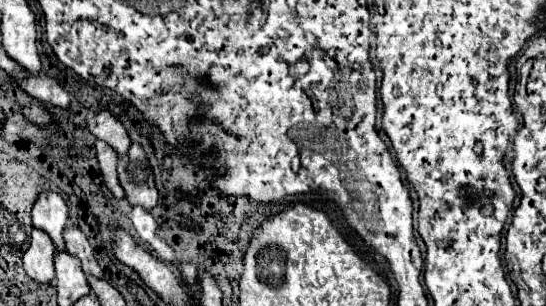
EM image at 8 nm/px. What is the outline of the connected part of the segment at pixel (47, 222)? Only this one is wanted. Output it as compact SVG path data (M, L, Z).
M41 193L33 205L31 217L33 217L33 227L45 231L51 237L55 249L63 251L65 243L61 233L69 221L69 209L63 197L59 193Z

